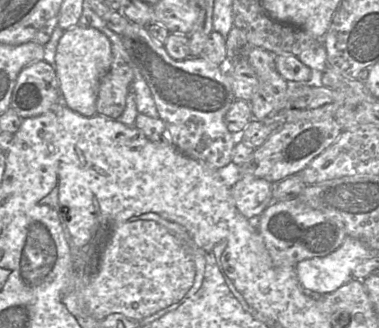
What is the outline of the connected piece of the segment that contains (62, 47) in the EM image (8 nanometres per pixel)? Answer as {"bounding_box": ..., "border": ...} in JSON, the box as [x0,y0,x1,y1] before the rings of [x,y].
{"bounding_box":[55,25,112,116],"border":[[[77,25],[65,30],[58,42],[55,56],[55,72],[60,86],[61,101],[82,116],[96,115],[99,86],[110,69],[112,58],[109,39],[96,28]]]}

